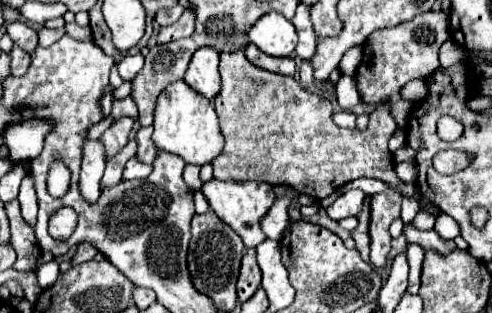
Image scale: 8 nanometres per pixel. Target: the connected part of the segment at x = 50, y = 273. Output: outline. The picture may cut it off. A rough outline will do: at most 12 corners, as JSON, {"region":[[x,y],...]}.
{"region":[[44,263],[38,271],[42,289],[52,287],[58,277],[58,263]]}

